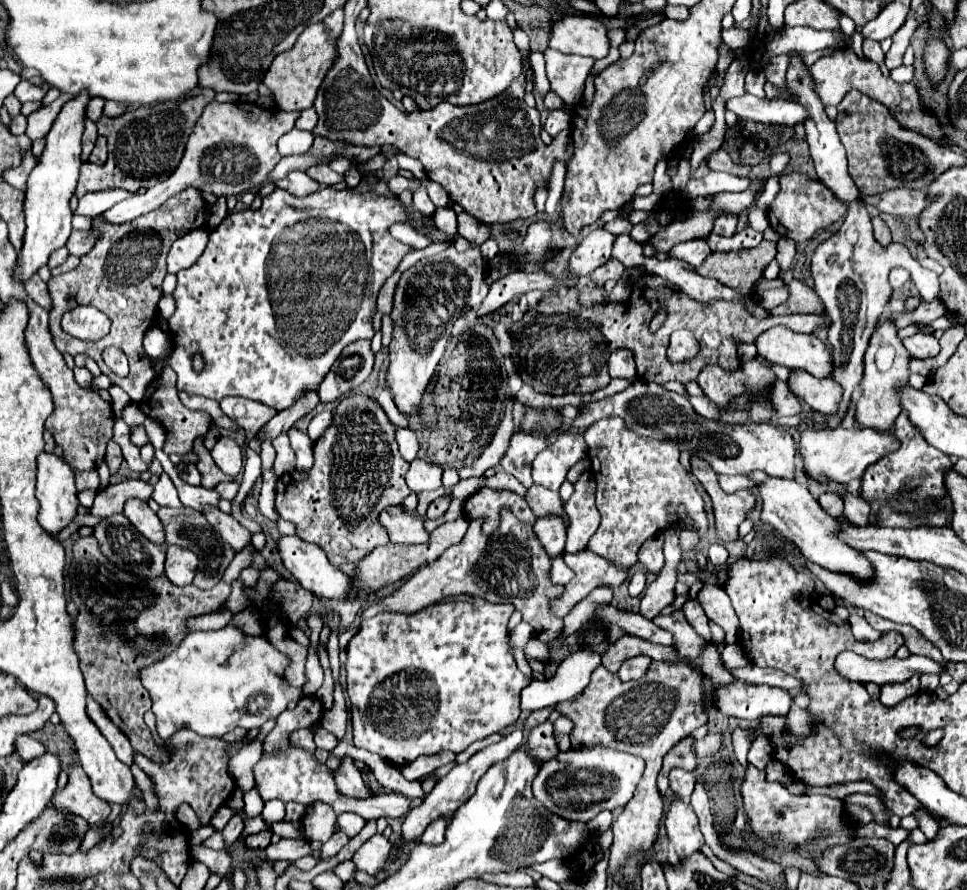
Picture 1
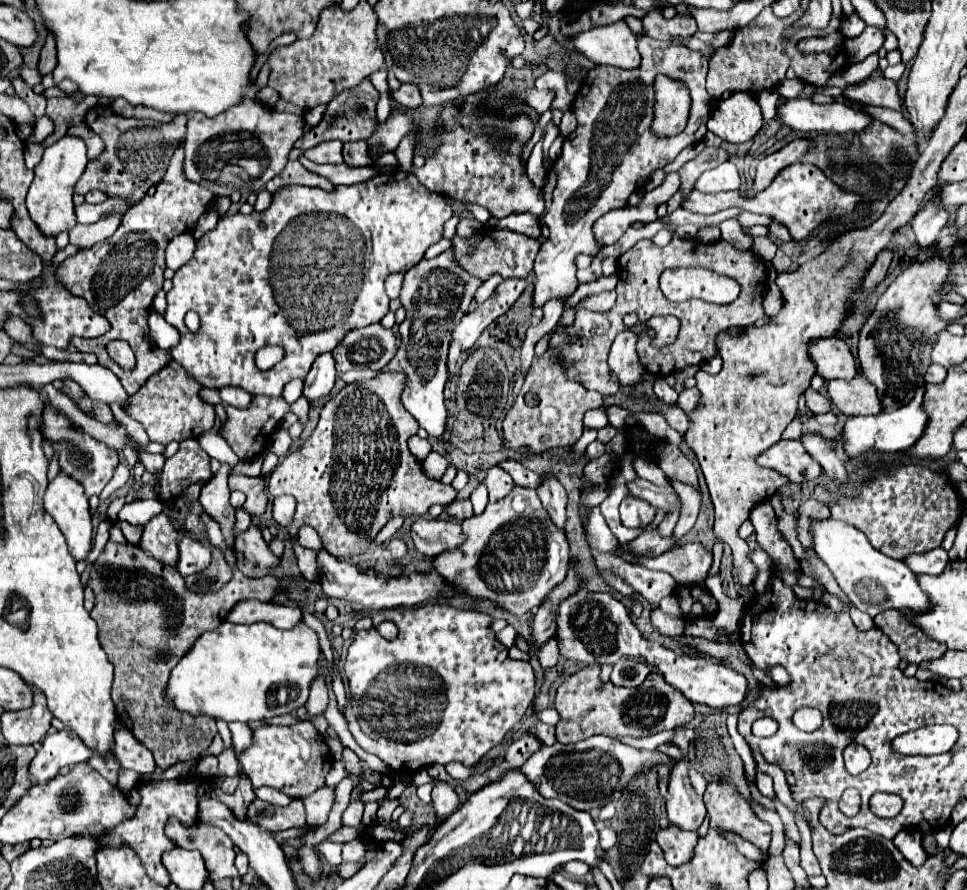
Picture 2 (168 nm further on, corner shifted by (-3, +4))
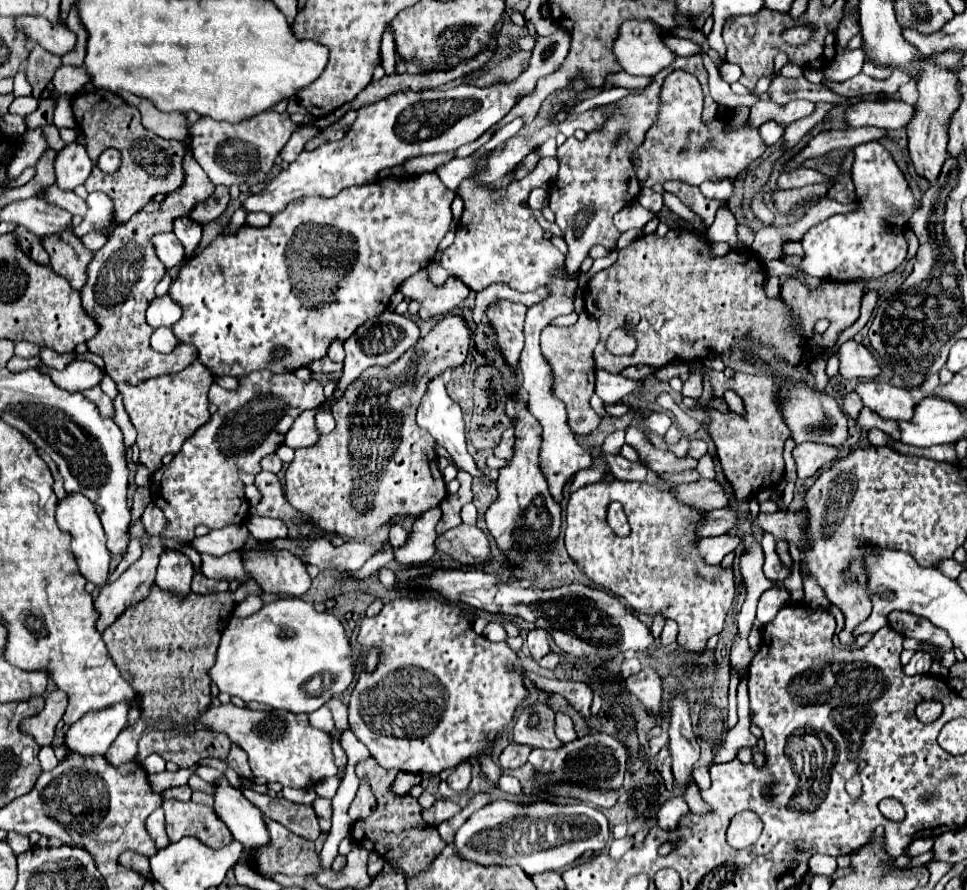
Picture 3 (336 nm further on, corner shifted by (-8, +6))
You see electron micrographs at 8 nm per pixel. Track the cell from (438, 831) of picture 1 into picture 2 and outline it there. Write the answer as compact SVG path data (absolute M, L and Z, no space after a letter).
M435 784L433 786L433 806L435 806L435 812L437 812L437 818L443 818L443 816L449 816L457 810L457 804L459 804L459 798L455 794L455 790L447 784Z

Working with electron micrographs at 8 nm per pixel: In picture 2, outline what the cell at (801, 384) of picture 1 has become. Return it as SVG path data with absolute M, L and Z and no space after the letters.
M855 376L853 380L829 380L827 390L831 402L845 416L875 416L883 410L875 386L863 376Z

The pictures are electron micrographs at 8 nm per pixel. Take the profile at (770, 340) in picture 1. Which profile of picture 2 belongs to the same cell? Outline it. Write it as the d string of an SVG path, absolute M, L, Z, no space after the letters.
M821 338L809 346L809 354L817 364L817 374L823 378L853 380L857 374L857 362L847 342L841 338Z

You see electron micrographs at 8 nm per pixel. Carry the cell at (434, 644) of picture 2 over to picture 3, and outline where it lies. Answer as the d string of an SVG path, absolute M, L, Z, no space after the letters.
M396 598L388 604L384 604L382 612L374 618L364 618L360 624L360 634L358 634L358 644L362 648L362 652L370 652L370 650L378 650L380 658L378 658L378 666L374 672L366 672L364 668L358 674L358 684L352 690L352 698L348 704L348 724L352 728L352 732L356 732L356 738L360 738L362 744L366 744L366 748L370 750L372 758L382 766L382 768L394 768L394 770L402 770L402 772L412 772L412 774L440 774L446 768L454 768L464 760L470 760L474 756L478 756L482 750L486 750L496 734L506 728L512 718L516 708L528 700L530 692L524 686L524 668L520 658L516 656L516 652L510 650L510 646L506 642L490 642L486 636L480 636L474 632L472 628L472 620L468 616L462 614L462 608L456 604L448 604L436 598Z

